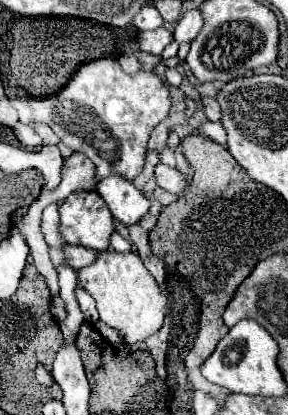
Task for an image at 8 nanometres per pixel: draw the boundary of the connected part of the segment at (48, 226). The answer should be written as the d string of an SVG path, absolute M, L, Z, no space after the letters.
M52 203L44 209L42 215L42 233L48 245L52 247L64 247L64 241L60 241L60 237L56 235L56 223L58 223L58 205Z

